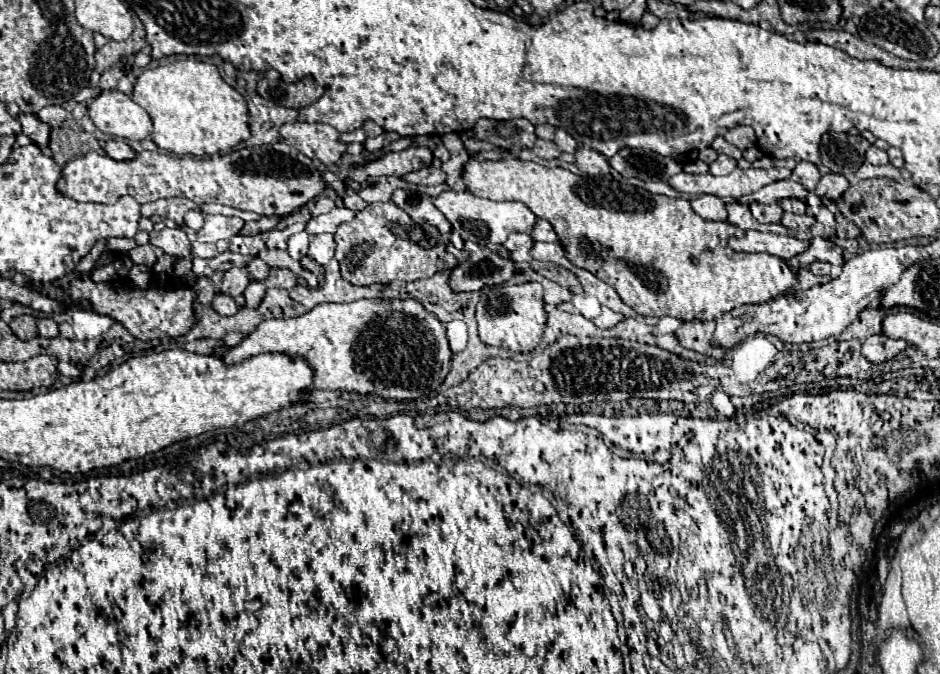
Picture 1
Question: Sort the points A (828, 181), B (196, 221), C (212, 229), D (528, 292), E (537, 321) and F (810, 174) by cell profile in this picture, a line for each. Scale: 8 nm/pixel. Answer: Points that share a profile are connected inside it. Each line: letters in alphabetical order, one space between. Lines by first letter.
A
B
C
D E
F

